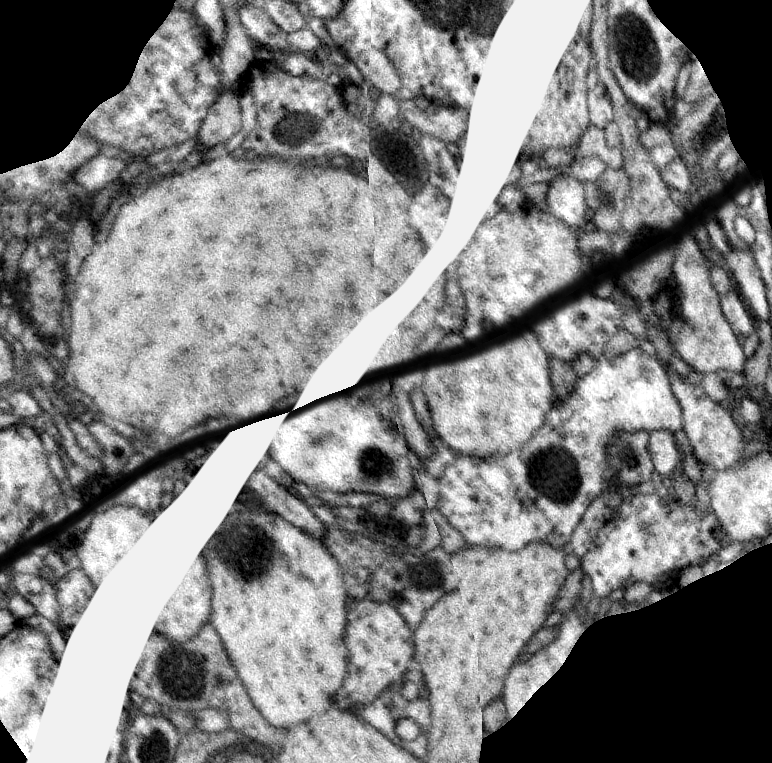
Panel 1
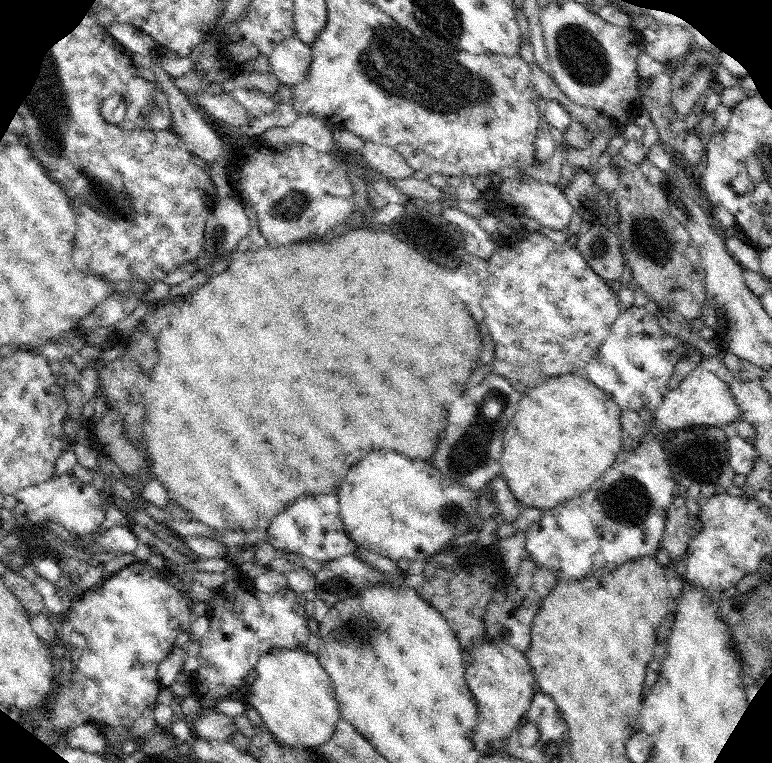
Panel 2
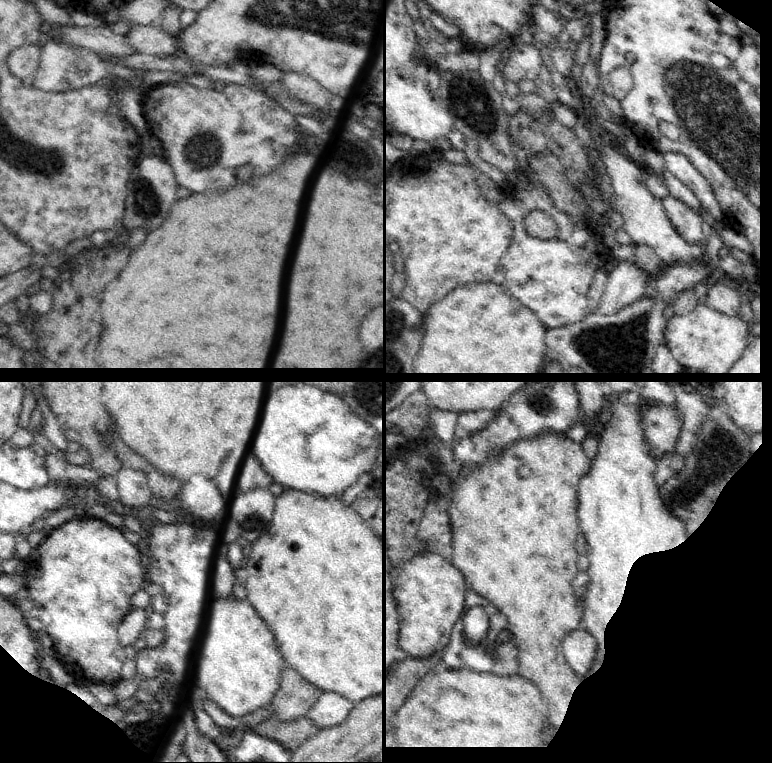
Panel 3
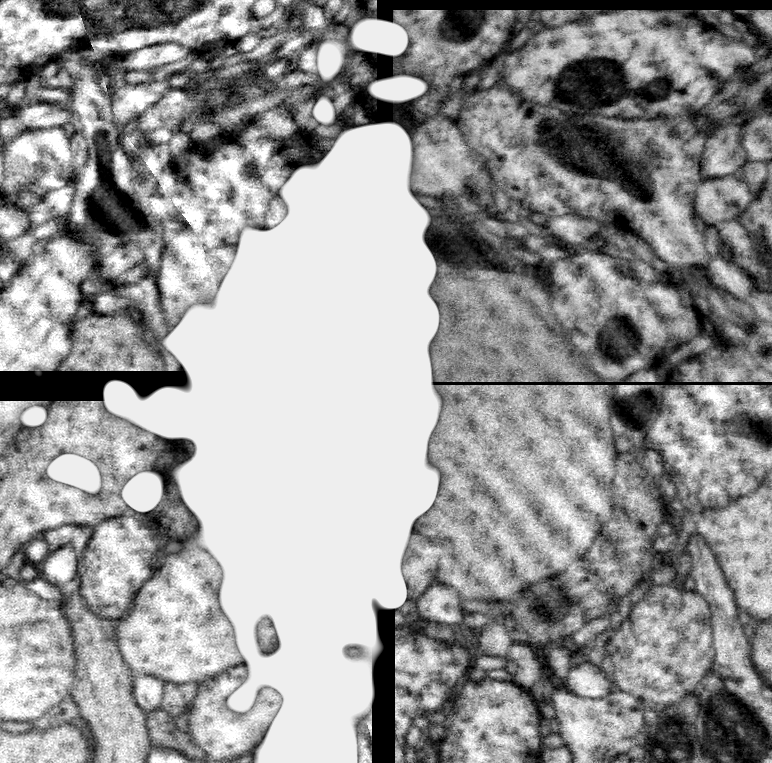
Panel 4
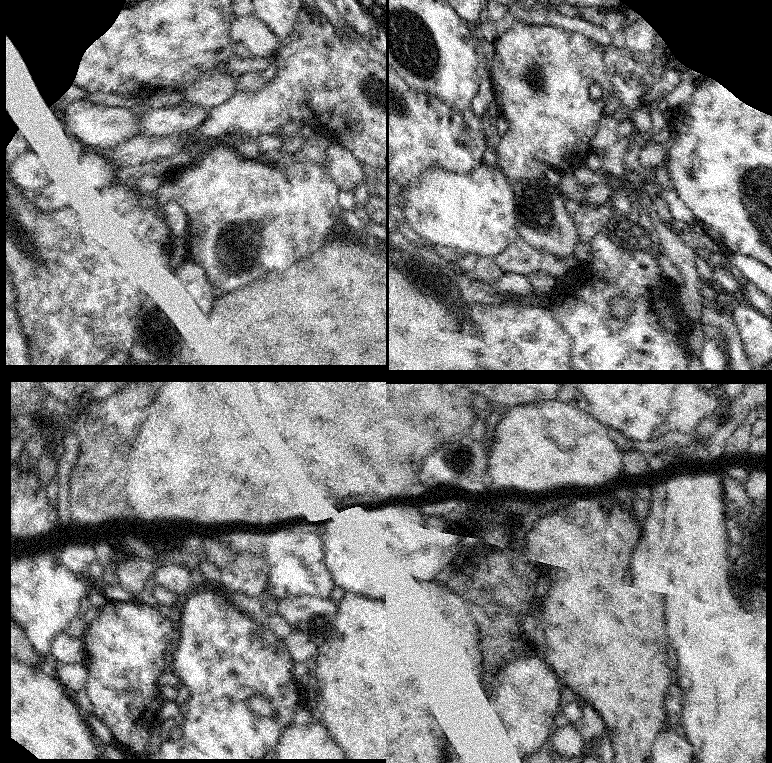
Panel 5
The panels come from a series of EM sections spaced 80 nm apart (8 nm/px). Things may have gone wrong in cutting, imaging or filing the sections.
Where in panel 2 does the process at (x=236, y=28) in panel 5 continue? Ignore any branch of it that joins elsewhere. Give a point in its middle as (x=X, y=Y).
(x=291, y=62)

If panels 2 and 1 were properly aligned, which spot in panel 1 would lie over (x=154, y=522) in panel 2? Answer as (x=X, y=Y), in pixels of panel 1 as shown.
(x=54, y=390)

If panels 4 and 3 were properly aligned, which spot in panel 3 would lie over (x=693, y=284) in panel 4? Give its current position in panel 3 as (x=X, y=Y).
(x=165, y=66)

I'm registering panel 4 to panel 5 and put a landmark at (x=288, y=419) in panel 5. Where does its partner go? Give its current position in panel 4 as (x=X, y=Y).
(x=492, y=433)

